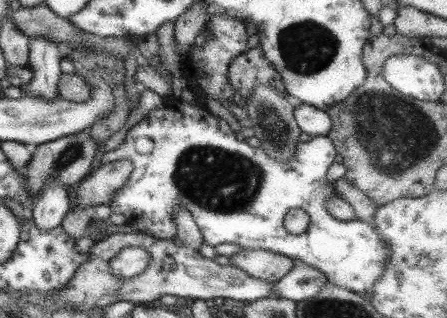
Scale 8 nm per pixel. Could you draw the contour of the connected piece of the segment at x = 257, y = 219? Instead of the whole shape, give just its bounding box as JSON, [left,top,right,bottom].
[96,99,391,301]

